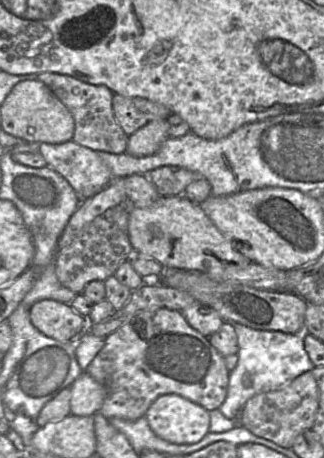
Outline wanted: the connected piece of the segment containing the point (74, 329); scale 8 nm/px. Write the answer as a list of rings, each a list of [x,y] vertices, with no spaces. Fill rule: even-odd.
[[[41,300],[36,302],[30,309],[30,320],[42,334],[60,342],[74,342],[88,329],[89,321],[75,312],[70,304],[55,300]]]

